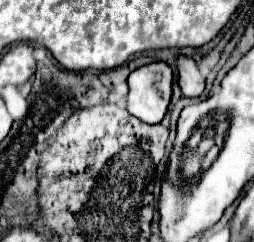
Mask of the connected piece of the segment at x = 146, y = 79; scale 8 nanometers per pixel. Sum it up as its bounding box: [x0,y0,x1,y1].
[127,62,173,124]

